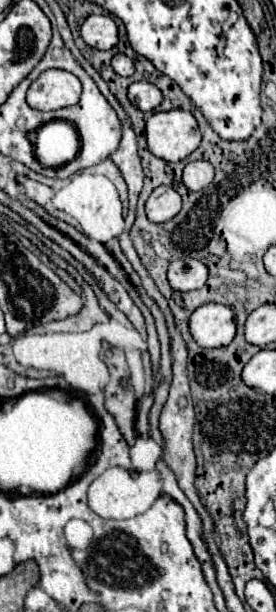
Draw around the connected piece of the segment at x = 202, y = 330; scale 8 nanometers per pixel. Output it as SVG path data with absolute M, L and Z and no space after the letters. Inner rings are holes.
M206 303L198 307L188 321L192 339L206 349L216 349L222 345L230 345L236 335L234 311L226 305Z

